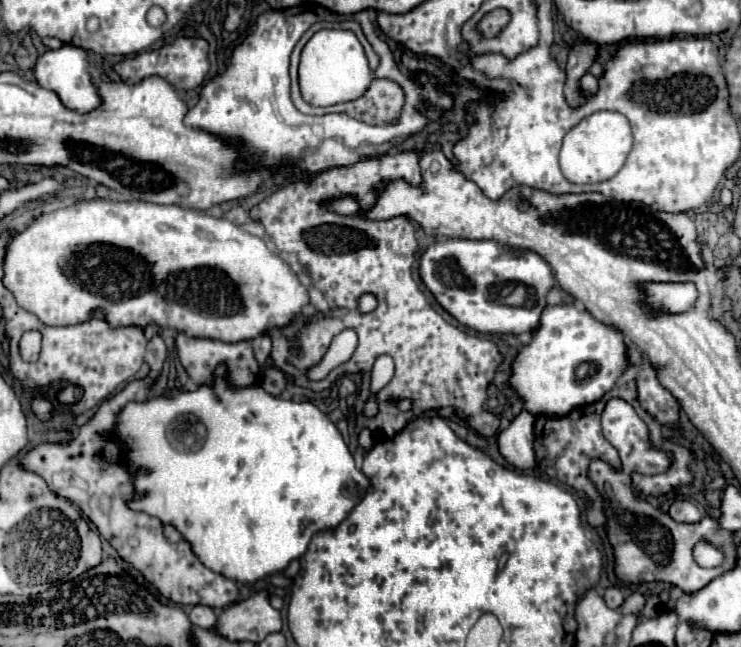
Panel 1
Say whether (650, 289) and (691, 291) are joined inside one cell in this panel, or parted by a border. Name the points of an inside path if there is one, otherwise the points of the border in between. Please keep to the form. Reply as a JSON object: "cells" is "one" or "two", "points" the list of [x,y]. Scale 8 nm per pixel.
{"cells":"one","points":[[670,290]]}

